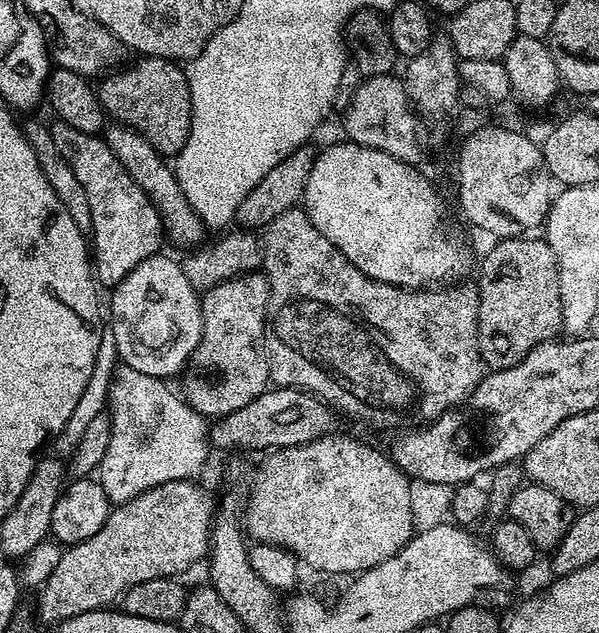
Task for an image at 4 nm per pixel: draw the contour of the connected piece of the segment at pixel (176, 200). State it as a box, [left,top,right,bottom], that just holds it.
[102,124,206,246]

